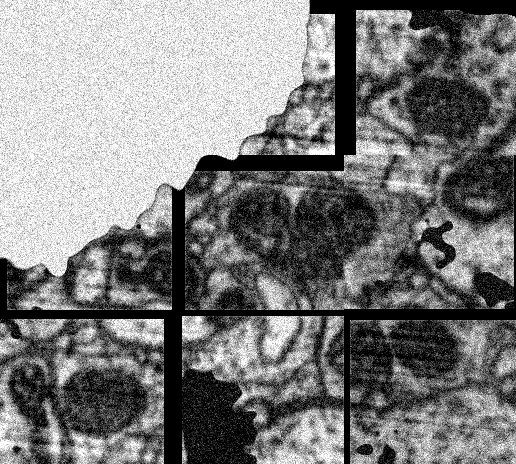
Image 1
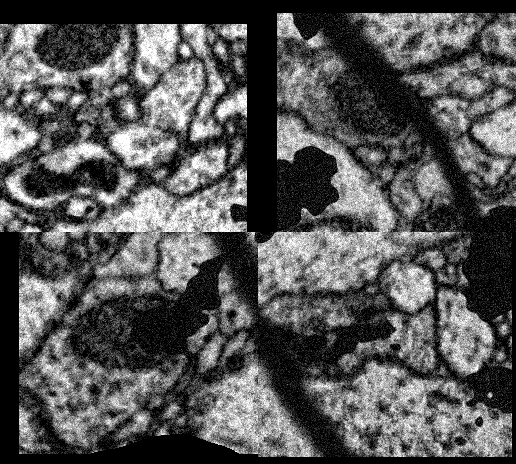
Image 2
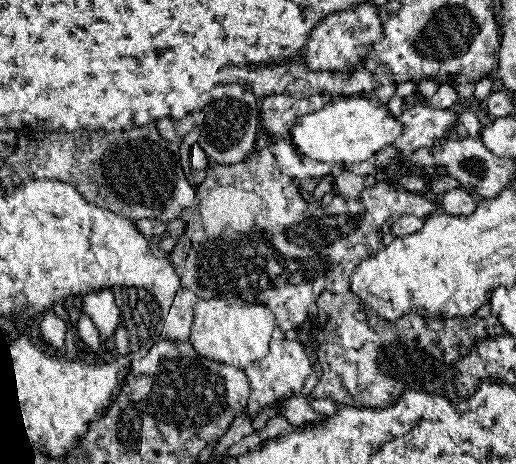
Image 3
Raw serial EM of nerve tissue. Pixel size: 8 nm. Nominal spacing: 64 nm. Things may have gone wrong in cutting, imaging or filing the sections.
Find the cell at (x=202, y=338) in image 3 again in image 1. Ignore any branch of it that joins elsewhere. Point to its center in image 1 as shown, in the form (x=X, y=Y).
(x=369, y=154)

